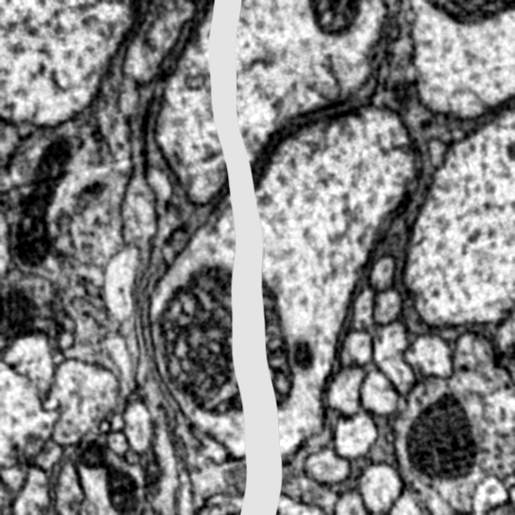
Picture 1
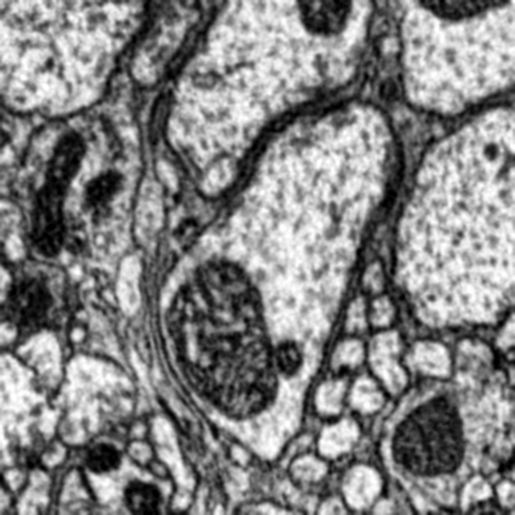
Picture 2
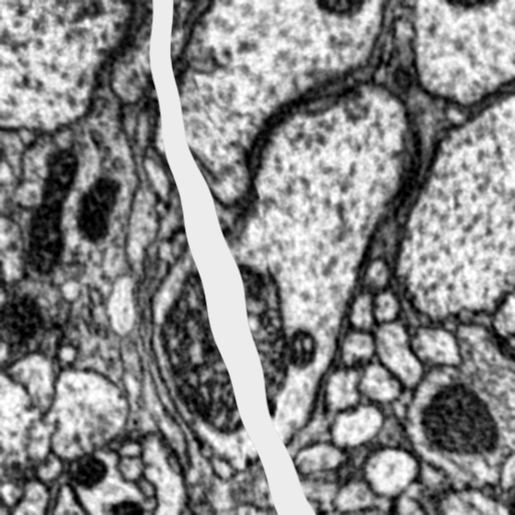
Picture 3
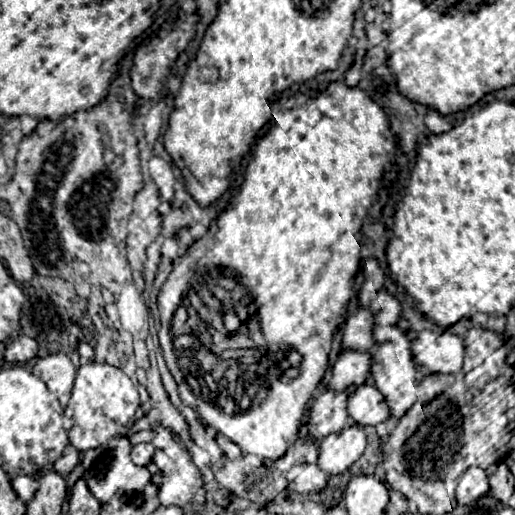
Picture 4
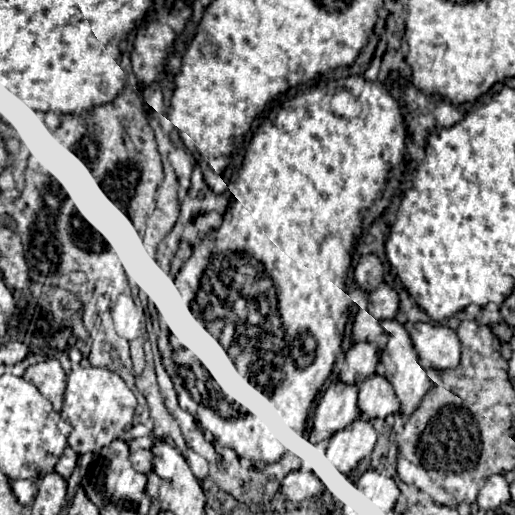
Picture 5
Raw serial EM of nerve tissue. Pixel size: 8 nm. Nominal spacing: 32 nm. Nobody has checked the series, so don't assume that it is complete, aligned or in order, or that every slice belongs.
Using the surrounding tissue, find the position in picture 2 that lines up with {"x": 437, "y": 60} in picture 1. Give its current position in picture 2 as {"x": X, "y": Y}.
{"x": 422, "y": 58}

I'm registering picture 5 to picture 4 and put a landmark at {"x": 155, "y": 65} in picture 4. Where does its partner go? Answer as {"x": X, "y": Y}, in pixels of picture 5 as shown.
{"x": 154, "y": 48}

